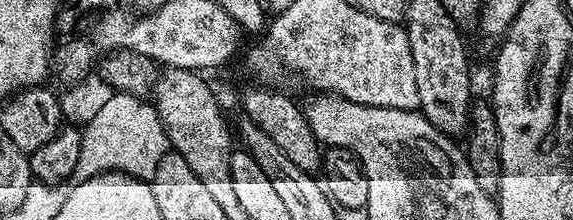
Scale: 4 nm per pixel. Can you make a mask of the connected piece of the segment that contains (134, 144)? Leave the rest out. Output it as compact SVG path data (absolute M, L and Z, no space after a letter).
M115 92L107 100L106 105L95 114L95 117L91 118L91 122L83 126L79 161L76 162L76 168L82 179L101 172L118 171L147 182L153 178L156 166L169 149L169 138L154 105L140 96Z

